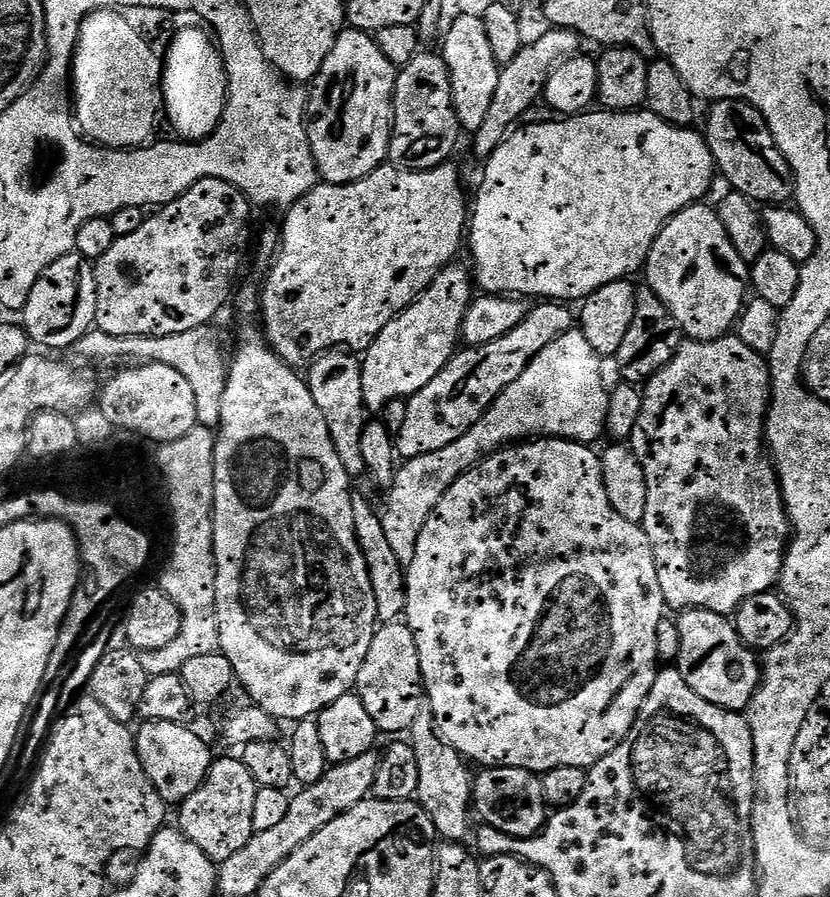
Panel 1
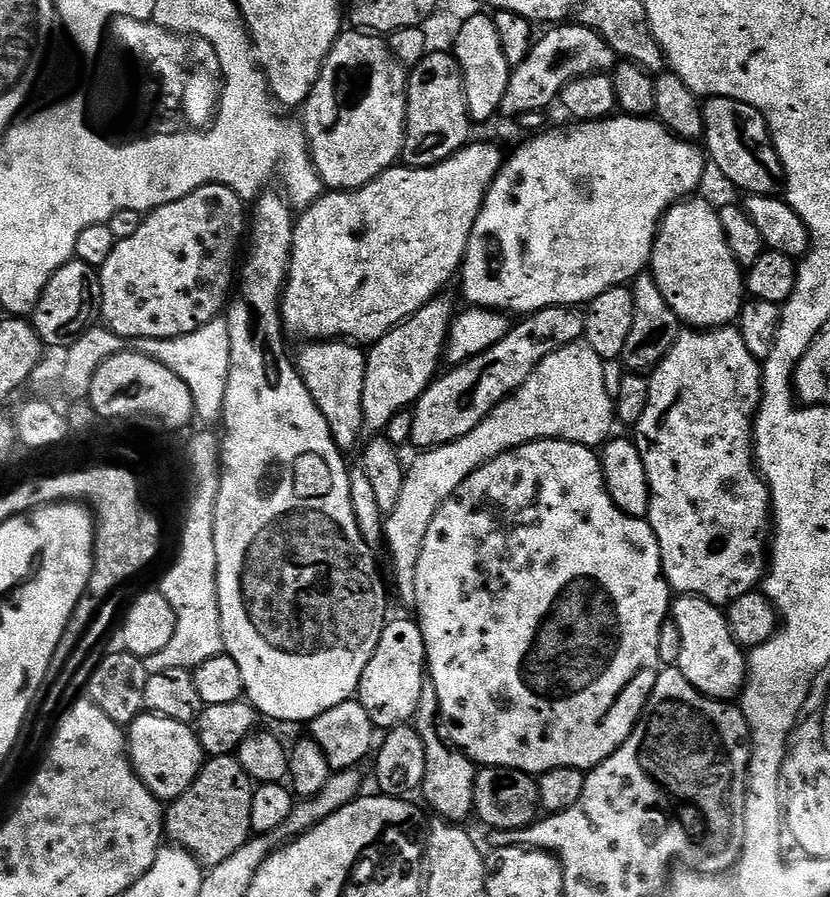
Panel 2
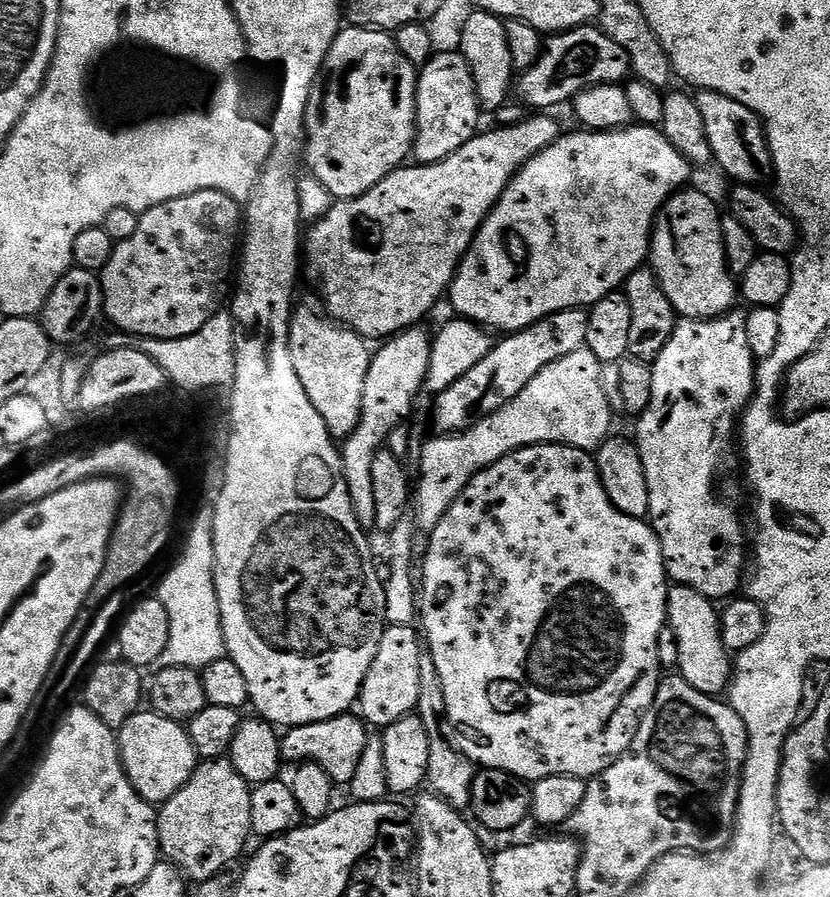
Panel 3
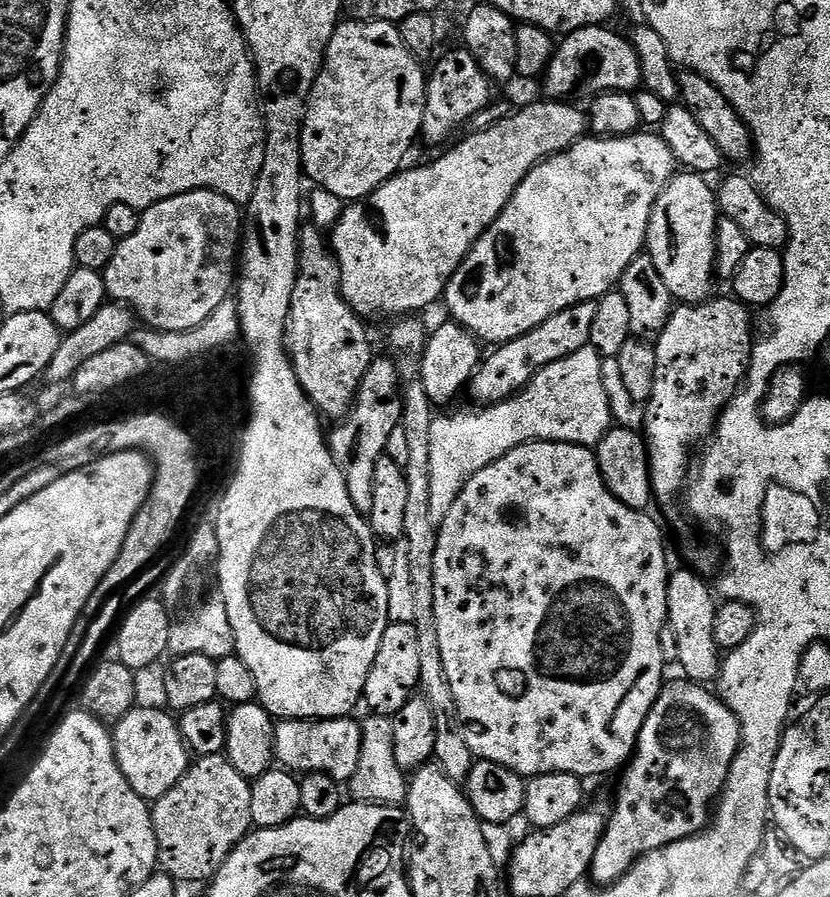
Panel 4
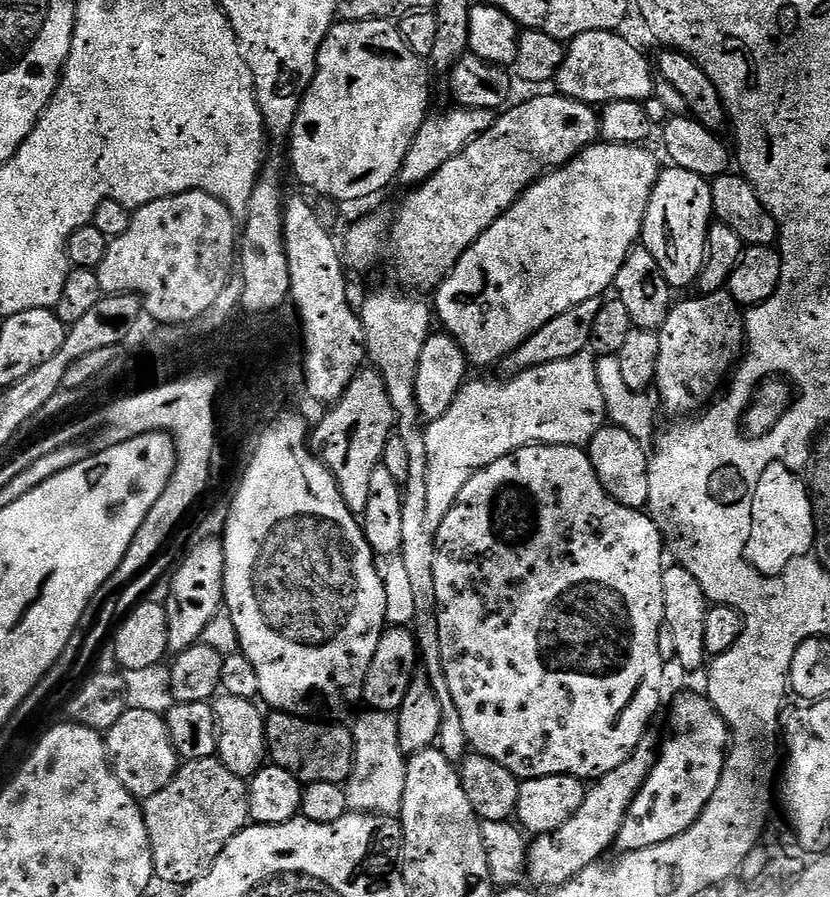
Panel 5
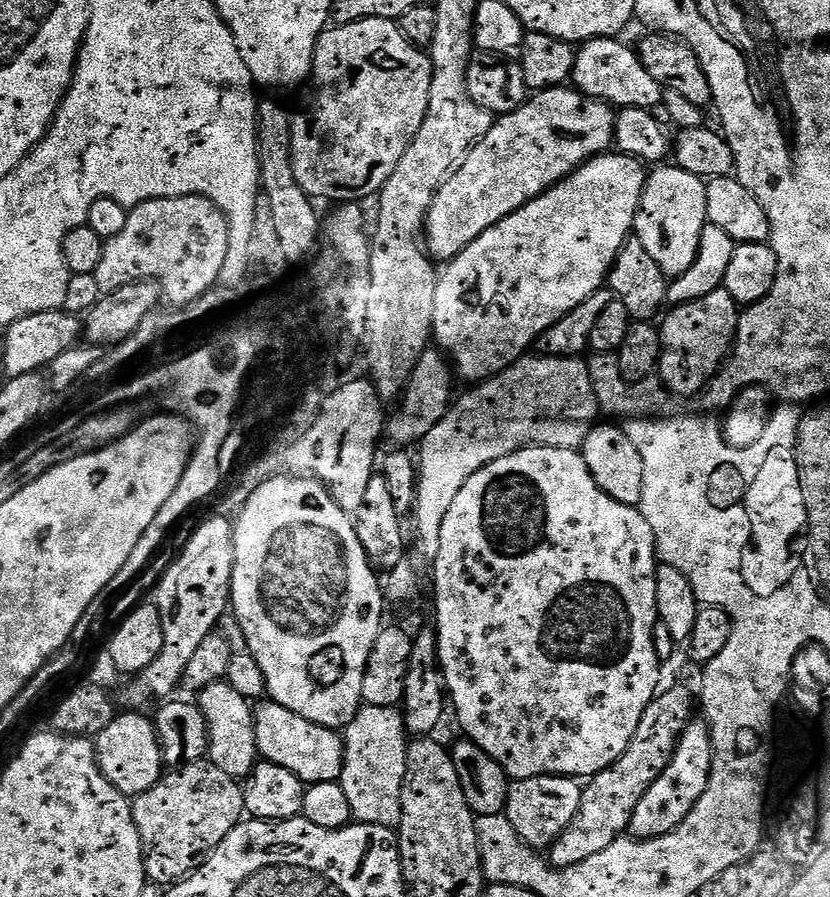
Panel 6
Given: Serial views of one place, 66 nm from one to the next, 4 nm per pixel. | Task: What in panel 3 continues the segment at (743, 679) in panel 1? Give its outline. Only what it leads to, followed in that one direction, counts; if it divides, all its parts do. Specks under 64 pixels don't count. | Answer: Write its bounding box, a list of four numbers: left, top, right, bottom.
[667,584,733,697]

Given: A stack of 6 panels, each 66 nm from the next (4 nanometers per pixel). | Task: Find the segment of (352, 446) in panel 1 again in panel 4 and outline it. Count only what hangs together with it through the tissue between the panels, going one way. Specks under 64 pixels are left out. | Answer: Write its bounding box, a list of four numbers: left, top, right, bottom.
[286,226,374,422]

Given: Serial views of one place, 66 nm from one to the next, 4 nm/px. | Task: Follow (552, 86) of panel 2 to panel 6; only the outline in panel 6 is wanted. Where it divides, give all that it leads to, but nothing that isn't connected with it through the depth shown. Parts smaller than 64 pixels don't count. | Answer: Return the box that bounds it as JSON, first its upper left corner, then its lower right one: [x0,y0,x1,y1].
[570,36,666,110]

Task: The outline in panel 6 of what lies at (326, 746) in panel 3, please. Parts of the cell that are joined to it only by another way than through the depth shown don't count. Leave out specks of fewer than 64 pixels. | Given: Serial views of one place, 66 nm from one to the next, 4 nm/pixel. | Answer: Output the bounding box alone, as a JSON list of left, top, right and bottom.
[254,702,344,786]

